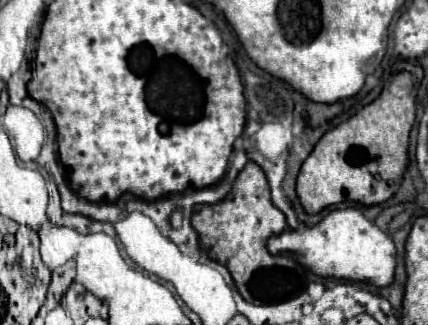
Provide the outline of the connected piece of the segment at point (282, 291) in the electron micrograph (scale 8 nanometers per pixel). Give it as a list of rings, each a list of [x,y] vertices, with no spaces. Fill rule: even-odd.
[[[248,161],[240,171],[228,197],[214,205],[194,207],[192,227],[196,229],[208,257],[228,267],[234,285],[244,301],[252,305],[270,305],[294,299],[306,291],[306,269],[294,259],[276,257],[266,249],[268,237],[286,229],[286,215],[274,207],[266,173],[254,161]]]

